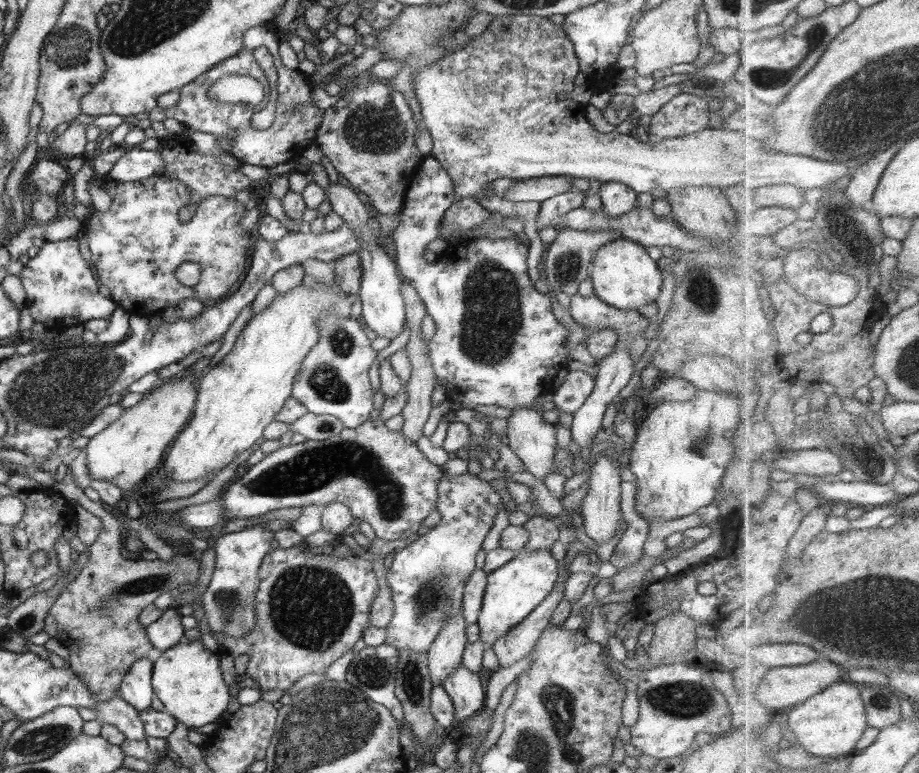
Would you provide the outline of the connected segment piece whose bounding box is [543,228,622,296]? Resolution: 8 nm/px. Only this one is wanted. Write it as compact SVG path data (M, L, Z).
M572 228L562 229L554 241L549 244L548 250L544 251L546 270L543 278L547 281L550 290L566 292L569 296L578 293L578 285L588 278L589 265L598 247L618 238L622 236L620 232L614 232L614 230L596 232L572 230Z

